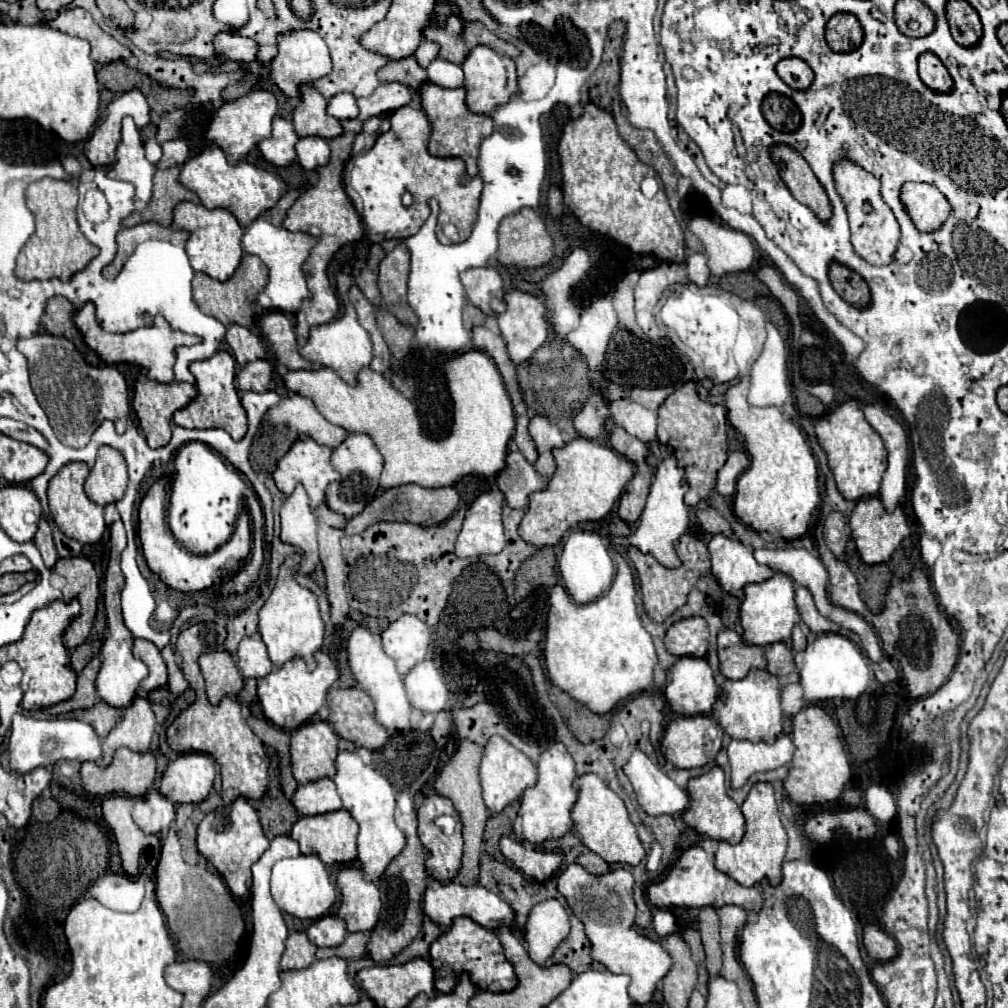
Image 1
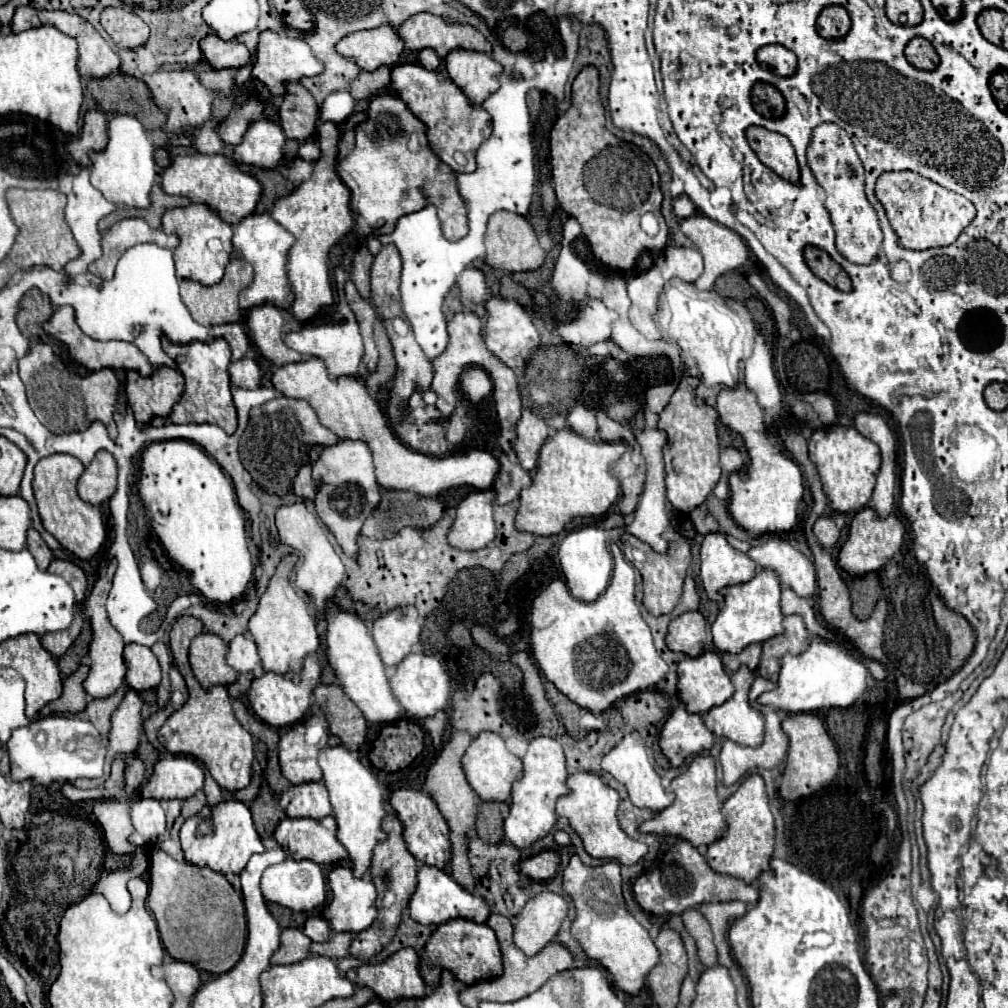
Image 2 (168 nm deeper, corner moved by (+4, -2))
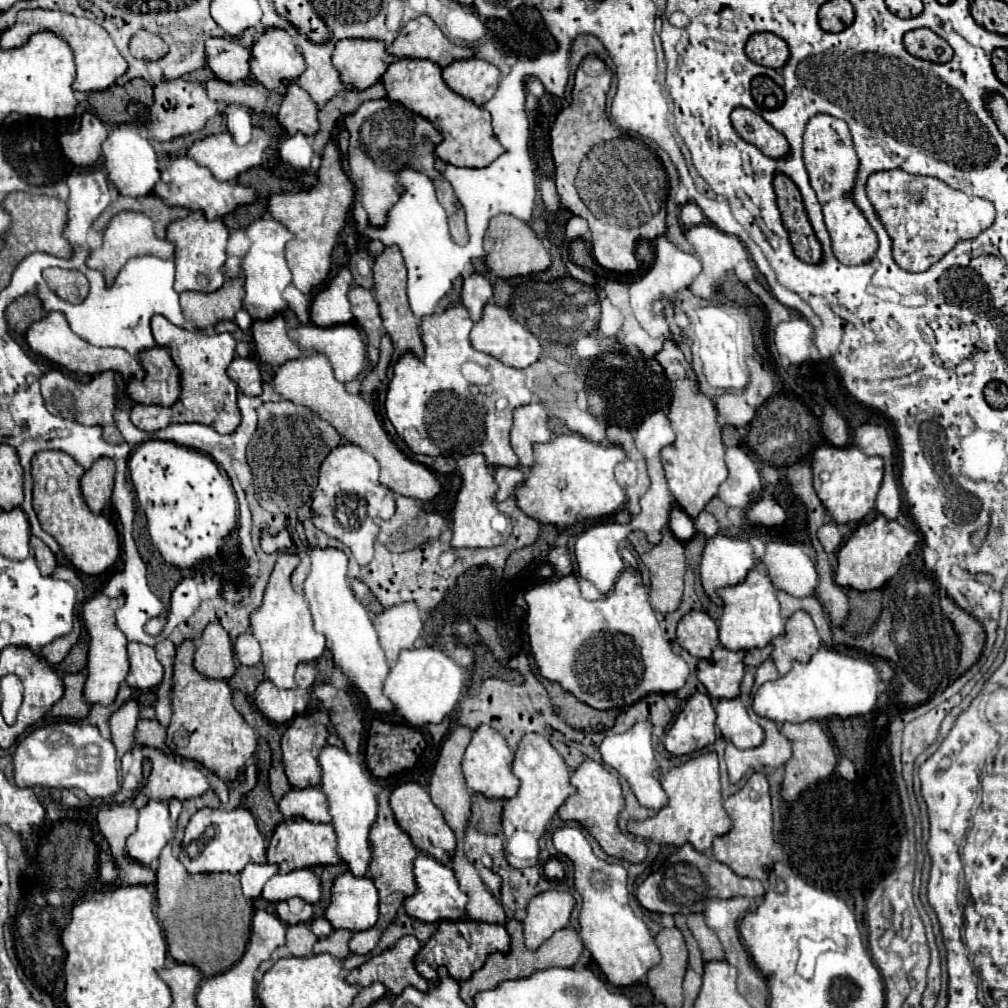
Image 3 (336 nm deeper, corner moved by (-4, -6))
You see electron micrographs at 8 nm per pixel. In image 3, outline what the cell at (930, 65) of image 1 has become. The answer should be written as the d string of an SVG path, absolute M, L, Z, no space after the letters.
M916 28L906 32L904 46L912 56L918 56L930 62L940 62L940 64L952 60L952 54L954 54L950 44L928 28Z

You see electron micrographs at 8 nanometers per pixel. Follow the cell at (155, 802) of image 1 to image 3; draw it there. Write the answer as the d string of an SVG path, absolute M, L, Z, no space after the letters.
M150 800L140 810L138 828L126 840L126 850L132 860L140 862L142 866L152 866L170 838L172 838L172 822L168 816L168 804Z

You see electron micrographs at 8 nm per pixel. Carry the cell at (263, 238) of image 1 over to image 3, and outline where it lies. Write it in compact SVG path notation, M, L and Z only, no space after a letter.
M260 218L260 220L252 222L246 228L246 236L250 238L252 244L250 244L250 250L242 258L242 274L246 280L246 284L244 284L244 288L246 288L244 310L252 316L252 320L270 320L286 308L282 292L292 282L292 274L286 266L284 246L294 236L290 234L290 230L286 230L286 226L282 226L274 218Z

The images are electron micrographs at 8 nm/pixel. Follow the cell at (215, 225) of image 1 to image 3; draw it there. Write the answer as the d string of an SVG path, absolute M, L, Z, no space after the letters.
M190 212L186 218L176 220L166 230L166 240L174 244L174 264L176 264L176 280L174 290L186 292L214 292L224 284L222 264L226 260L226 240L228 240L228 228L222 220L206 220L200 212Z

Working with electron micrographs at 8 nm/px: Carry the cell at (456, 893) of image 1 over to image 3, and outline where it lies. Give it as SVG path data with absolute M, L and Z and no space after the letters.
M418 854L414 860L414 880L416 880L416 894L404 900L404 910L412 918L422 922L440 922L440 920L460 920L466 916L466 894L460 890L458 880L452 868L440 864L428 854Z

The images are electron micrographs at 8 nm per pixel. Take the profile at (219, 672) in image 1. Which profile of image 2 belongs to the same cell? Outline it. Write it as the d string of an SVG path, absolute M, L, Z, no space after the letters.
M200 634L190 646L190 666L204 690L212 686L230 686L238 672L226 662L228 646L214 634Z

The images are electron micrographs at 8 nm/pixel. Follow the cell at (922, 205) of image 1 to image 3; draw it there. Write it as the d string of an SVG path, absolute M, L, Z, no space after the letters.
M880 170L870 174L866 196L882 226L892 238L892 256L908 272L924 272L938 258L964 238L974 238L990 228L996 218L994 204L980 196L968 196L928 176L914 176L904 170Z

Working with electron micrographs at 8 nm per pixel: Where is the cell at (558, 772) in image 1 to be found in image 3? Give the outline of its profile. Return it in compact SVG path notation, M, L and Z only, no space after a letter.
M526 734L520 740L512 760L512 772L520 780L520 788L518 794L514 798L508 798L504 804L504 812L502 812L504 836L510 838L516 830L526 830L534 838L542 838L550 818L564 804L564 800L574 794L574 786L570 784L570 772L562 756L540 734Z

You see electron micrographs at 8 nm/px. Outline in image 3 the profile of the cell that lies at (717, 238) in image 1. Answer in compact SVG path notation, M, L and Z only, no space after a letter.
M698 224L698 226L692 226L686 230L686 240L694 246L694 252L696 256L700 258L702 262L702 270L700 274L694 278L694 282L690 284L690 292L698 298L704 298L704 300L710 300L712 294L714 294L714 286L720 284L720 278L734 270L734 266L740 262L740 260L746 260L748 258L748 252L744 248L744 244L736 238L736 236L730 236L722 230L718 230L716 226L712 224Z

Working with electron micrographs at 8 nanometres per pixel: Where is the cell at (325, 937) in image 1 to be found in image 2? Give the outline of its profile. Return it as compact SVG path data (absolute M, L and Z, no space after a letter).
M312 916L304 924L304 934L312 942L326 942L326 938L330 938L330 924L320 916Z

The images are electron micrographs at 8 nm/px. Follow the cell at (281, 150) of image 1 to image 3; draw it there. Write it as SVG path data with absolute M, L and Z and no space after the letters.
M254 128L252 130L252 140L246 146L234 144L228 132L220 132L220 134L212 134L212 136L204 136L202 140L196 140L186 150L186 156L190 156L192 160L196 160L200 166L208 166L216 180L220 180L220 182L234 182L236 176L242 174L244 170L254 168L254 166L260 166L262 162L268 160L266 152L264 152L268 146L272 146L274 150L278 150L278 140L270 138L262 128Z

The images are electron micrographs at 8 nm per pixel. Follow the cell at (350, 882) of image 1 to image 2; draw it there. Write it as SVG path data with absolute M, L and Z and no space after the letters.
M338 866L330 872L328 884L332 888L332 900L324 908L322 916L330 922L332 930L334 932L352 932L352 934L366 930L366 926L370 926L370 922L374 922L374 918L376 918L376 906L374 906L376 888L374 888L374 884L368 880L356 878L350 868L342 868L342 866Z

